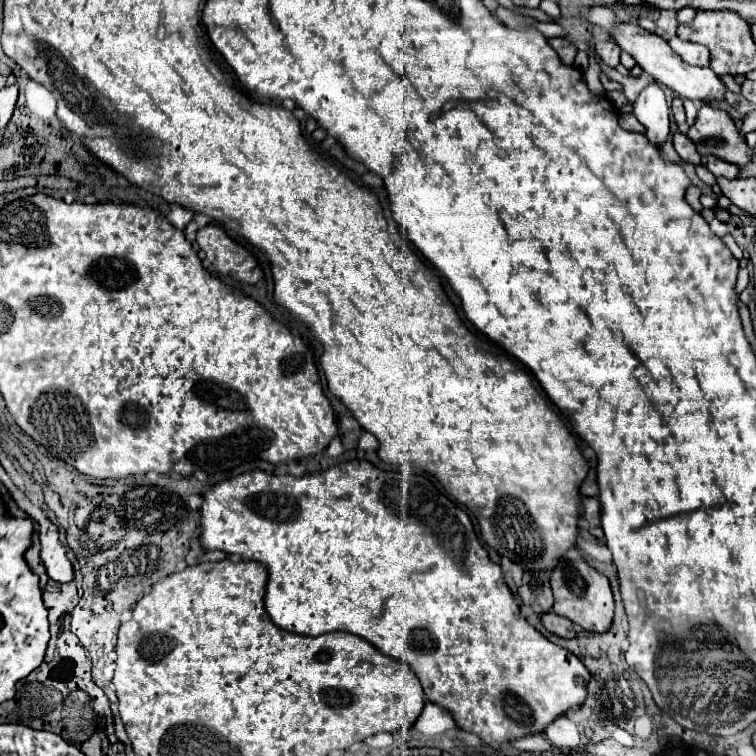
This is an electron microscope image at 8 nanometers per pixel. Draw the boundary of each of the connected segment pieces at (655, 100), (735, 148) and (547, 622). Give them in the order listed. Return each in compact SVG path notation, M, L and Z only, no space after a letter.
M651 82L647 88L643 88L633 108L637 120L647 128L647 138L655 144L663 144L669 134L669 106L661 86Z
M701 104L695 124L687 136L695 142L701 156L717 156L725 162L743 166L749 162L751 148L739 136L733 120L721 108Z
M545 612L545 614L541 614L541 622L543 622L543 626L549 630L549 632L553 632L553 634L557 634L557 636L561 636L561 638L573 638L575 636L575 626L573 626L573 622L569 620L569 618L563 618L563 616L557 616L555 612Z

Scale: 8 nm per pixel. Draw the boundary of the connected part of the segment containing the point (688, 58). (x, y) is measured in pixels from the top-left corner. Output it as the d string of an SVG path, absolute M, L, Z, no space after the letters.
M677 36L669 40L669 46L687 64L691 64L691 66L709 66L709 50L705 46L693 44L693 42L685 42L685 40L677 38Z

